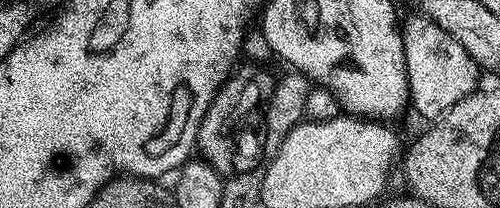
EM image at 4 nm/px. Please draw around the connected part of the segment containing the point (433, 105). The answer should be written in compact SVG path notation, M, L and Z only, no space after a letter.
M416 16L409 22L404 22L401 30L411 105L412 108L413 105L417 108L417 113L421 117L440 119L452 105L474 92L471 68L474 68L475 62L456 39L447 31L443 31L443 27L439 27L424 16Z

